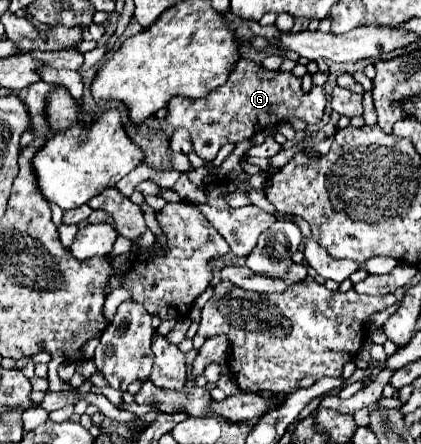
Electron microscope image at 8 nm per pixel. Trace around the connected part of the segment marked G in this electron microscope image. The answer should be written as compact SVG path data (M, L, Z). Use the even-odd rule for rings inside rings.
M239 58L227 82L211 90L207 96L173 96L165 120L173 128L187 128L195 154L211 162L223 144L251 138L257 132L263 132L269 124L279 124L291 116L301 118L307 124L317 124L323 116L325 102L325 90L321 86L313 86L309 94L303 94L301 78L295 78L291 72L271 72L253 60Z

